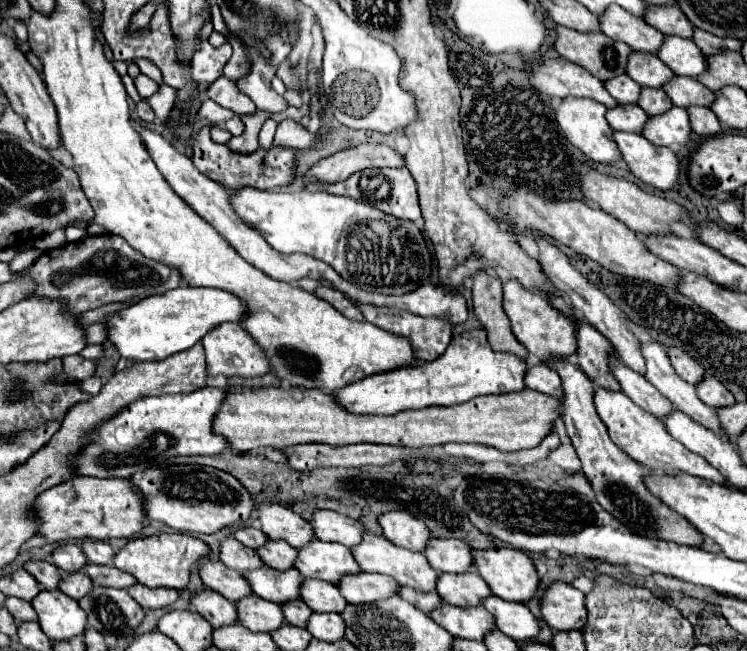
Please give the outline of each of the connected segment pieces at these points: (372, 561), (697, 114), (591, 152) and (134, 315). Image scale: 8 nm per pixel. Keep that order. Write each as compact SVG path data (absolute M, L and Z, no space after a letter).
M364 530L364 536L362 536L360 544L356 544L356 548L350 548L350 550L352 550L352 556L356 558L360 570L364 570L364 572L388 574L398 584L412 586L412 588L418 588L418 590L434 590L436 588L438 574L436 574L436 570L432 566L428 566L428 560L420 552L412 552L412 550L406 550L406 548L394 546L384 536L374 536L374 534Z
M704 106L688 108L688 116L690 116L690 124L692 124L694 134L704 138L704 136L714 136L720 132L720 122L710 108L704 108Z
M564 98L556 108L556 122L560 124L560 130L564 132L566 140L576 148L580 148L594 162L614 162L622 158L616 144L612 144L610 140L612 128L608 126L604 114L606 114L604 104L588 98Z
M178 286L164 296L146 298L118 314L108 316L108 338L118 348L120 356L132 360L164 360L176 352L192 348L212 328L224 322L242 322L248 306L234 294L218 288Z

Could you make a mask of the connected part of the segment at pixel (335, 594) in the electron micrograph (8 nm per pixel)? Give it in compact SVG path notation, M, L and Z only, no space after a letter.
M304 580L300 598L312 608L312 612L342 612L346 608L340 590L324 580Z

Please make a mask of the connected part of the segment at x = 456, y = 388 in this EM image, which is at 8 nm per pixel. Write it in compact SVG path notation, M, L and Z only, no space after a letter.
M468 330L462 336L454 336L450 346L446 348L446 352L440 358L436 358L434 362L422 362L418 366L406 366L406 368L398 368L392 372L384 372L384 374L374 374L374 376L368 376L364 380L344 386L336 394L332 392L332 396L344 410L348 410L352 414L396 414L400 410L410 410L410 408L454 406L454 404L468 402L480 394L520 392L526 388L524 386L526 370L528 370L526 358L518 358L508 352L494 352L486 340L486 330Z

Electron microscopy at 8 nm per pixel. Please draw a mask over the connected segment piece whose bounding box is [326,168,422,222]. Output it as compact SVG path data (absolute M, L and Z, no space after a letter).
M370 168L370 170L360 170L354 176L350 176L344 182L328 184L326 190L332 194L340 196L350 196L354 200L368 202L368 186L370 186L370 204L380 208L386 214L392 214L402 220L412 220L418 222L422 218L420 206L418 206L418 194L416 194L416 182L412 174L406 168Z

